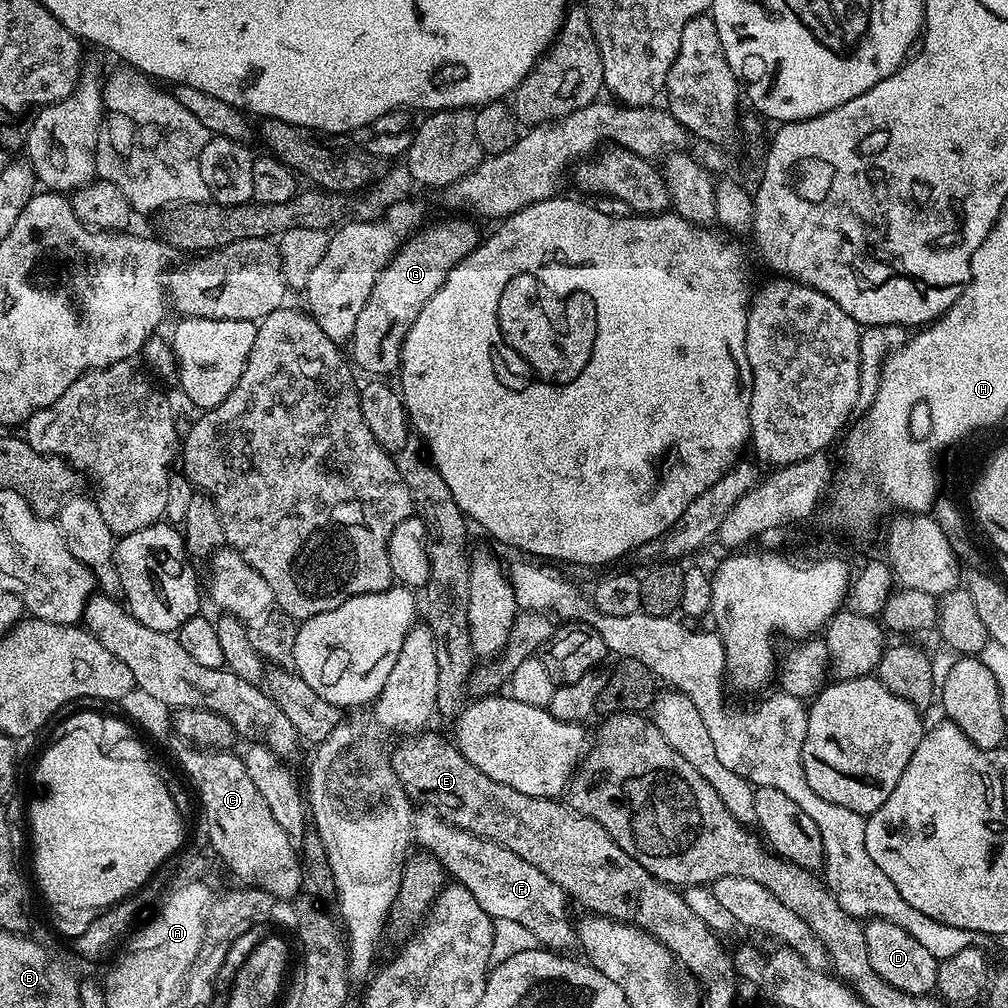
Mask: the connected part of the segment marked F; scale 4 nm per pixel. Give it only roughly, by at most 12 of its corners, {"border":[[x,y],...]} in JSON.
{"border":[[415,813],[414,840],[493,921],[548,950],[578,932],[538,866]]}

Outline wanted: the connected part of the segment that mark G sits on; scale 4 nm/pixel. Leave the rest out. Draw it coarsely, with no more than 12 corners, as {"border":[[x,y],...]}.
{"border":[[468,220],[409,236],[378,274],[350,337],[369,377],[448,272],[482,242]]}

